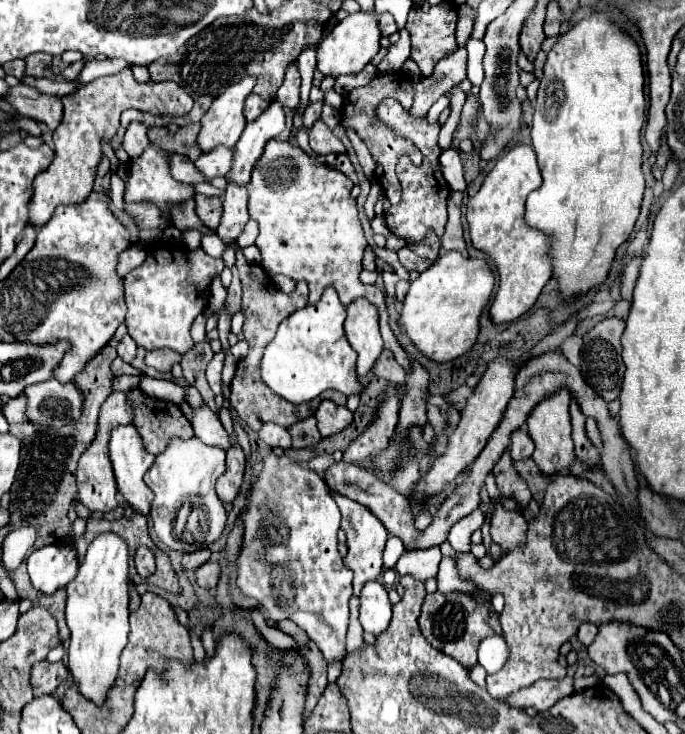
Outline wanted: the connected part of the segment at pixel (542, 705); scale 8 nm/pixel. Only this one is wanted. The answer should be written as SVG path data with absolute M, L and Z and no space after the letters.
M565 677L565 679L539 679L531 687L521 689L519 693L513 693L513 697L507 697L507 703L515 705L519 709L533 707L537 711L547 711L557 701L561 701L563 697L569 697L573 693L575 693L575 687L573 687L571 677Z

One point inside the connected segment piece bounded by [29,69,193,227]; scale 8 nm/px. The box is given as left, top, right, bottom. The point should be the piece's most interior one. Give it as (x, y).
(92, 112)

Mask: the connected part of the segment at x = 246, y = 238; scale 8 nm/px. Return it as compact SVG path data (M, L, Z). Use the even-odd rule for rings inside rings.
M249 219L247 225L245 225L245 229L243 229L243 233L239 235L239 241L237 241L239 251L241 251L243 247L247 247L247 245L253 245L255 239L257 239L257 233L259 233L259 229L257 229L257 225L255 225L255 219Z

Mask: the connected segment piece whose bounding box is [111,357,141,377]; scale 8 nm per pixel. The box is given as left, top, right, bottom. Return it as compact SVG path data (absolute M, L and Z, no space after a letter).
M117 357L113 363L111 363L111 371L113 371L113 375L115 377L119 377L119 375L141 375L141 371L137 371L135 367L131 367L129 363L125 363L121 357Z

